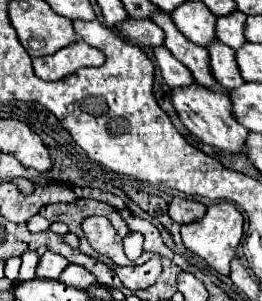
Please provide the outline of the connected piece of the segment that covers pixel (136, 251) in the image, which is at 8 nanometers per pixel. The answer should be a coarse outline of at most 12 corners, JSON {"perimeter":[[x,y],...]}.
{"perimeter":[[132,232],[123,239],[124,252],[135,261],[142,255],[144,237]]}

